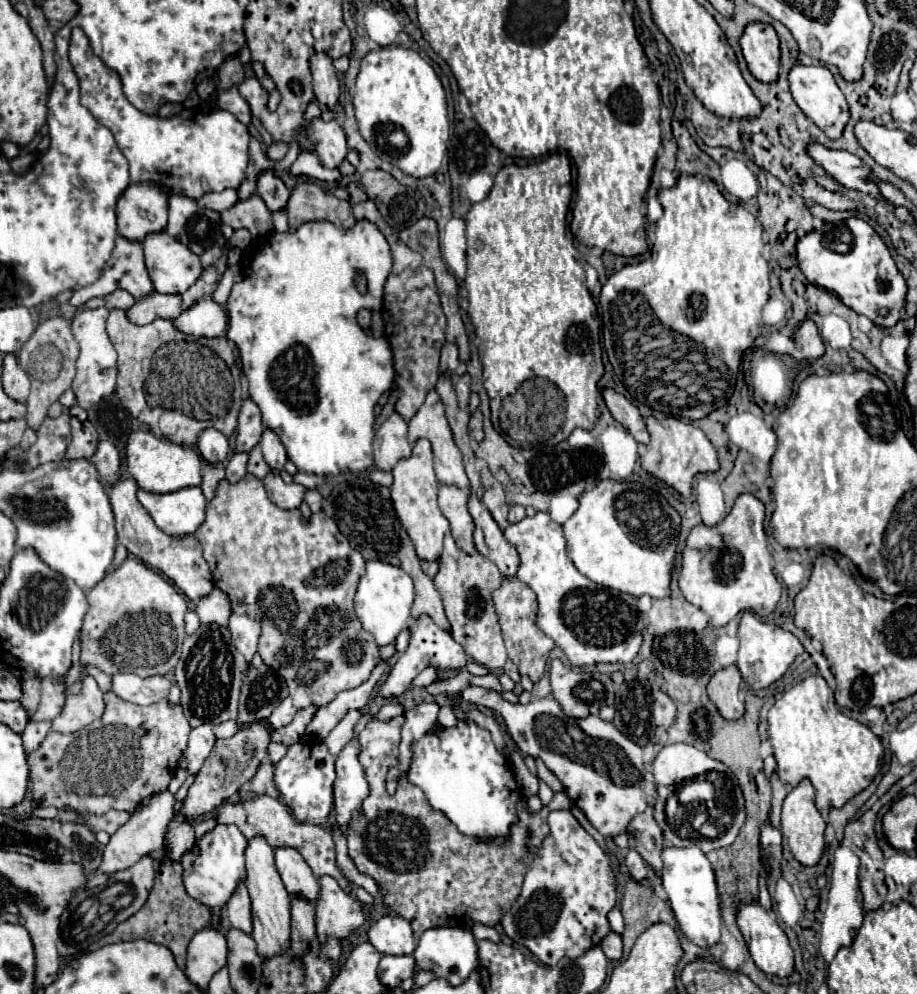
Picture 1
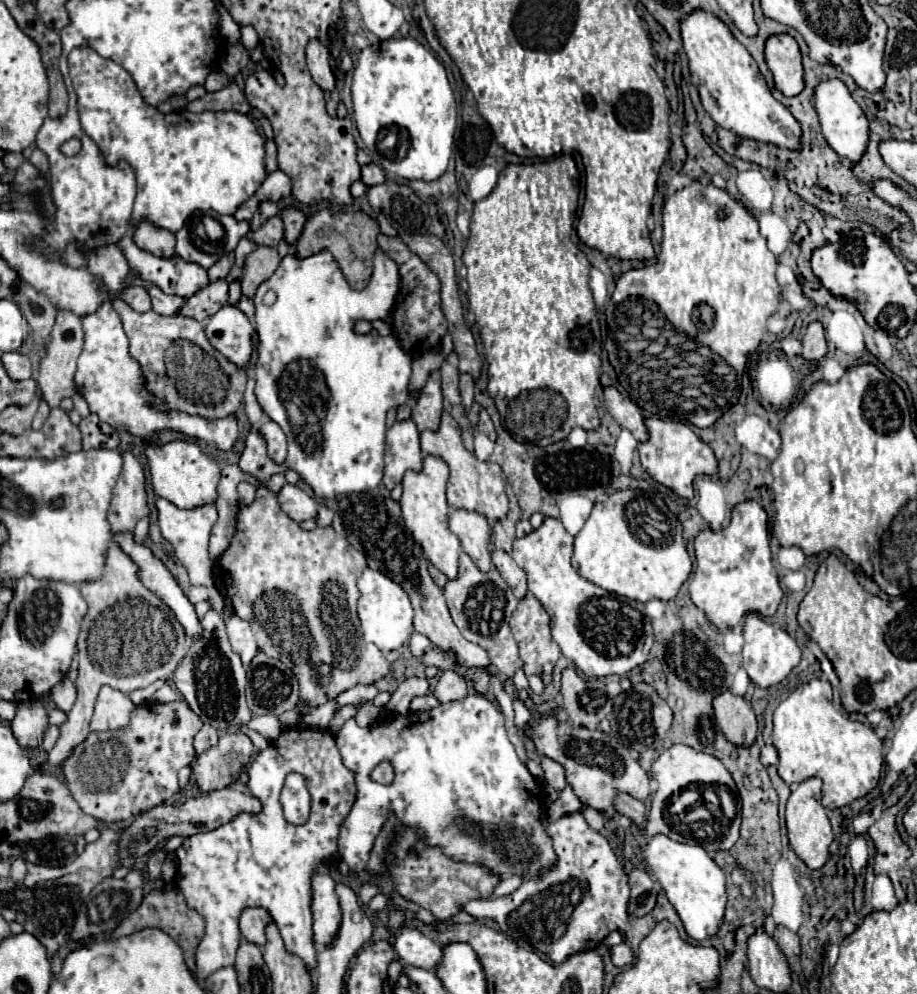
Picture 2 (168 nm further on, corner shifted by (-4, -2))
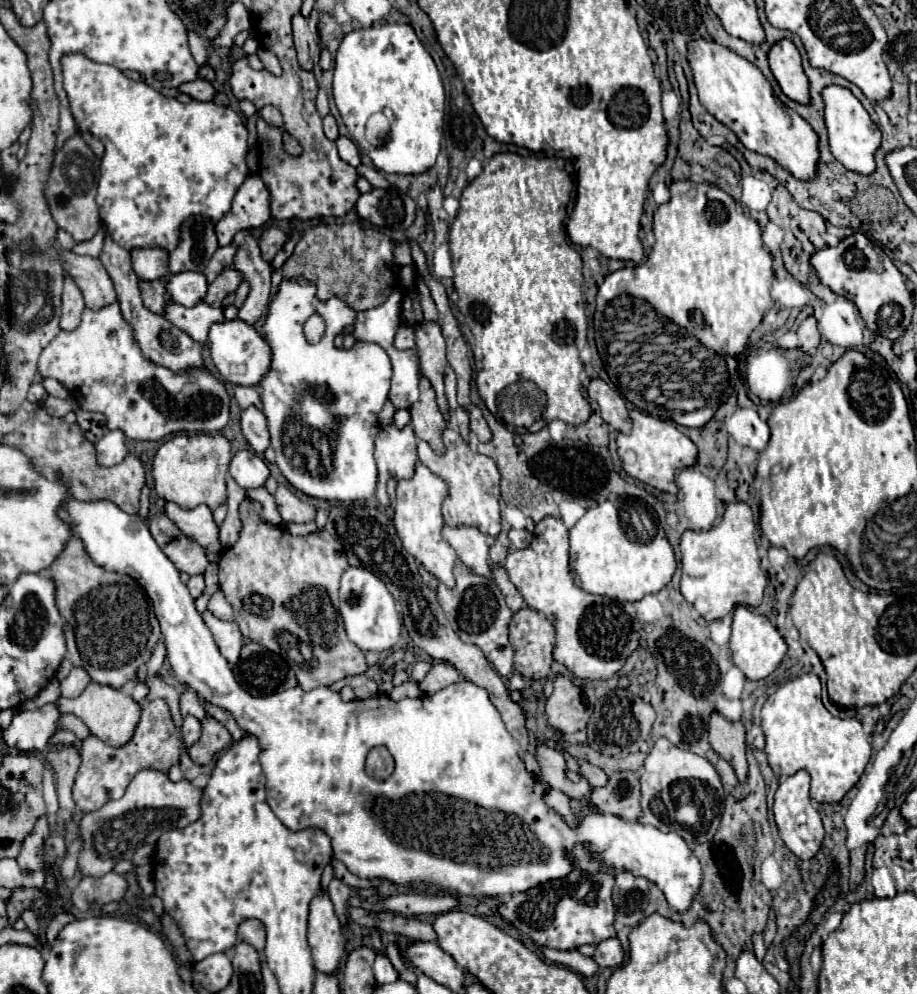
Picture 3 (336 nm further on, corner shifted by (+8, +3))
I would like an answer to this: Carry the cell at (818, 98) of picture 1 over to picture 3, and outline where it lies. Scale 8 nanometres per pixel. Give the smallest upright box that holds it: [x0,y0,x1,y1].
[822,85,882,175]

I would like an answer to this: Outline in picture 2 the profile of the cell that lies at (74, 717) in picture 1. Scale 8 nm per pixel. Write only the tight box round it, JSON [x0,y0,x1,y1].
[90,686,134,732]

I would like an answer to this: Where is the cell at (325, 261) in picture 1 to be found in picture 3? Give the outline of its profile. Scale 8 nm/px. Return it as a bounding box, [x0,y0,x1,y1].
[260,281,392,501]

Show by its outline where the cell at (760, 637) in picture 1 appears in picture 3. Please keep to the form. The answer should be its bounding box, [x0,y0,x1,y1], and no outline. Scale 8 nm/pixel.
[730,605,788,681]

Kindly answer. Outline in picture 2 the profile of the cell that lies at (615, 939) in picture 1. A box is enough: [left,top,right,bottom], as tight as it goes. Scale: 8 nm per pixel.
[610,944,634,966]

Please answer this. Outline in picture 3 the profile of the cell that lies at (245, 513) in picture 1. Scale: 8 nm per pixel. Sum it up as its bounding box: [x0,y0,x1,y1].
[218,499,368,689]

